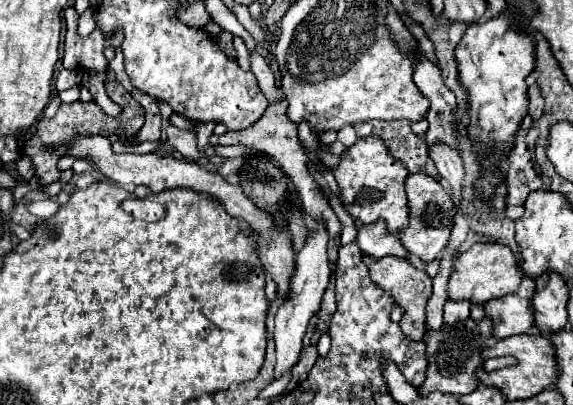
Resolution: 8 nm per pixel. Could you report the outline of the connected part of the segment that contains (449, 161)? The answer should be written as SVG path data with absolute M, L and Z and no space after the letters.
M436 143L430 151L430 157L438 169L438 175L448 179L452 189L454 189L454 203L460 199L460 187L462 187L462 177L464 177L464 169L462 169L462 161L458 157L458 151L448 147L446 143Z

